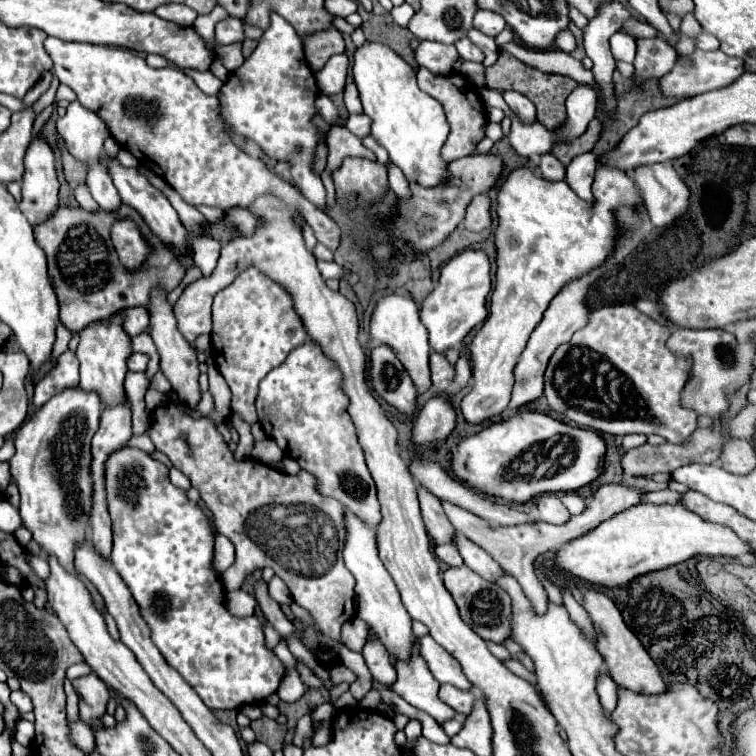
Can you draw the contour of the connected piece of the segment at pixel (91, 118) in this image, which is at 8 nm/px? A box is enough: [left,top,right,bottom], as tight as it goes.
[57,100,111,162]

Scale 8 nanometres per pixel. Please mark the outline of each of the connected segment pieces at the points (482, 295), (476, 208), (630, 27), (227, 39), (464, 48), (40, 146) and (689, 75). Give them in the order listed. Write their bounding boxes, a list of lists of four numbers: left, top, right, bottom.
[[421,250,491,354],[463,194,491,232],[621,18,657,38],[215,18,243,44],[455,38,483,62],[19,134,59,226],[659,50,745,98]]

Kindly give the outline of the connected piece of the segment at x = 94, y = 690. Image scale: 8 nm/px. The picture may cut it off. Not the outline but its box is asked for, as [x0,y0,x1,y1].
[73,672,109,732]

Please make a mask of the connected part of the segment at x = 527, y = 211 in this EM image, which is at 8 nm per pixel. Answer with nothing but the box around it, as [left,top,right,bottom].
[461,166,641,424]

